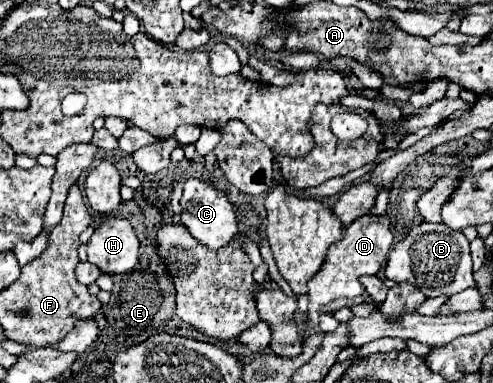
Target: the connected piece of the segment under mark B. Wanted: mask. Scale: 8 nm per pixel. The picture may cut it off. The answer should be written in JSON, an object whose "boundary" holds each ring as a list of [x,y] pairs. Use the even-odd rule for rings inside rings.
{"boundary":[[[420,223],[388,255],[386,279],[416,285],[424,297],[452,297],[474,287],[468,239],[444,223]]]}

